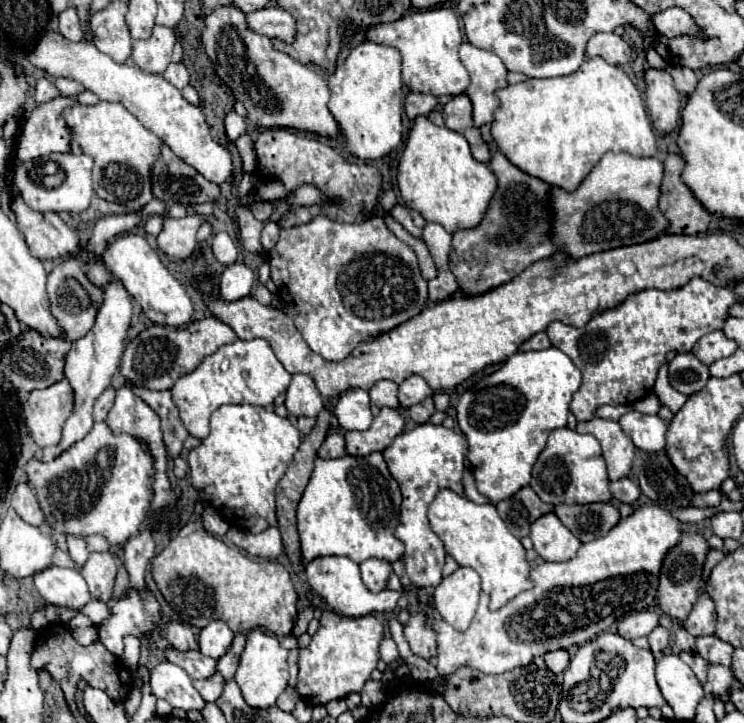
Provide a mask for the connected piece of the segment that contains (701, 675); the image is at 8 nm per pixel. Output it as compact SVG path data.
M693 651L681 652L679 656L686 664L689 664L699 683L705 685L705 681L707 681L707 661Z

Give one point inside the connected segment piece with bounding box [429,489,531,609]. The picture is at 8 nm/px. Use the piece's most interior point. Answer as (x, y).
(474, 535)

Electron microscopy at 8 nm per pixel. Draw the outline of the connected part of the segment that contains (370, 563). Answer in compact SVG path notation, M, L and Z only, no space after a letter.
M365 559L363 563L359 563L359 569L361 569L363 583L371 593L383 591L393 573L391 563L383 561L383 559Z

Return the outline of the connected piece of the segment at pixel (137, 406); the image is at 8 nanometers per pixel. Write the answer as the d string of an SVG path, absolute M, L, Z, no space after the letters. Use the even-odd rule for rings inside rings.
M121 387L121 389L117 389L115 405L109 411L105 423L109 425L113 435L127 433L127 435L139 439L143 445L149 447L149 453L153 457L153 479L151 479L153 499L149 503L147 513L157 513L163 507L167 507L173 499L173 493L171 493L171 485L169 485L169 479L167 479L167 451L165 451L165 445L163 445L163 437L161 437L161 419L159 419L159 415L147 403L143 403L143 399L139 399L129 387Z

